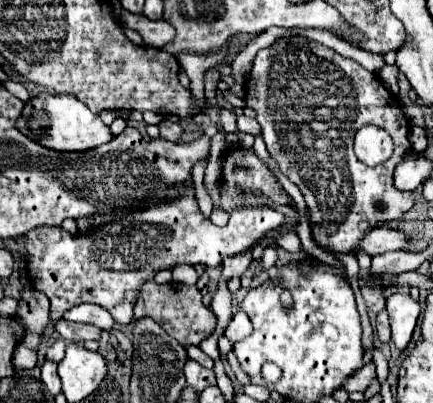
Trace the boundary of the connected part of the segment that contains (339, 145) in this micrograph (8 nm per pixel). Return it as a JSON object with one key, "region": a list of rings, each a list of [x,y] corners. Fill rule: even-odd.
{"region":[[[281,38],[273,46],[257,52],[245,90],[245,102],[257,112],[257,122],[261,124],[263,140],[271,158],[277,162],[279,170],[301,190],[305,198],[313,224],[313,242],[319,248],[331,250],[335,254],[353,254],[355,246],[359,246],[365,234],[369,234],[379,222],[399,220],[407,210],[411,210],[411,206],[415,204],[413,194],[399,192],[393,186],[395,166],[407,154],[411,154],[411,124],[399,108],[399,98],[387,92],[387,88],[381,84],[381,80],[377,80],[373,72],[365,70],[355,60],[343,58],[335,50],[321,46],[319,42],[311,42],[307,38]],[[367,124],[385,128],[395,142],[393,156],[375,168],[359,162],[353,152],[353,136],[361,126]],[[377,200],[385,204],[385,210],[377,208]]]}

